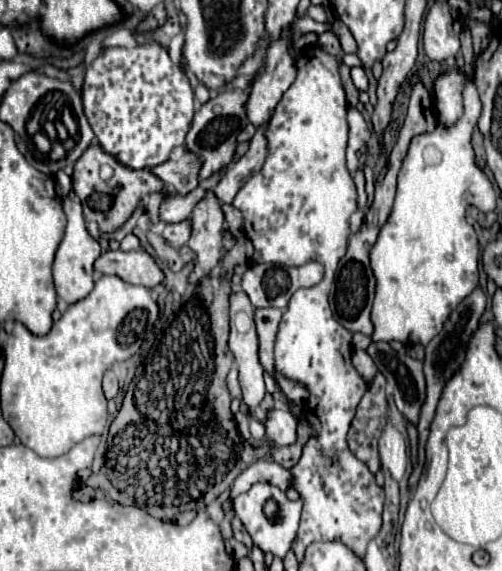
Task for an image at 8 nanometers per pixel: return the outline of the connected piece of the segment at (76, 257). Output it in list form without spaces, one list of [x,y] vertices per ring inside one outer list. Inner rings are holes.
[[[64,198],[62,200],[62,208],[64,214],[68,218],[66,224],[66,232],[64,238],[56,250],[56,258],[54,258],[54,284],[56,284],[56,292],[62,300],[66,300],[66,304],[78,302],[80,298],[86,298],[94,286],[92,282],[92,272],[94,272],[94,260],[100,256],[100,244],[88,234],[86,226],[84,226],[84,216],[82,216],[82,206],[78,198]]]

